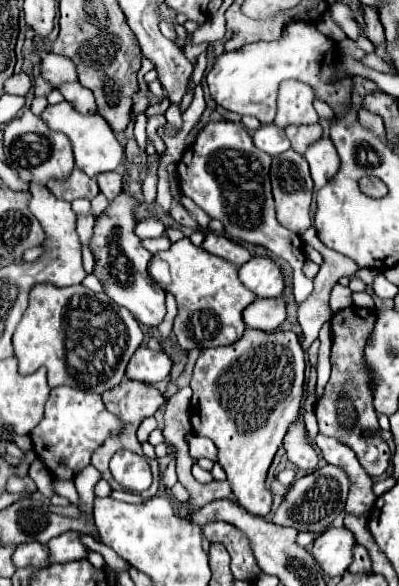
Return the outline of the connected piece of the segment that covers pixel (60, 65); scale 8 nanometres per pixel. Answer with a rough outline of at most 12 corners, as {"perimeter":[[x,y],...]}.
{"perimeter":[[41,51],[41,75],[53,87],[77,81],[73,61]]}

